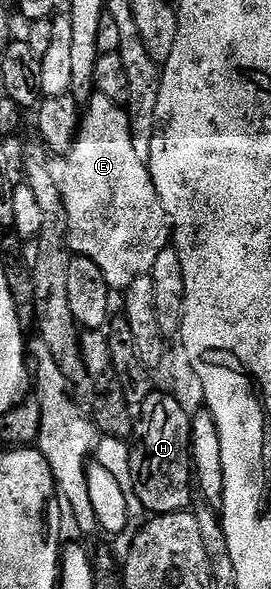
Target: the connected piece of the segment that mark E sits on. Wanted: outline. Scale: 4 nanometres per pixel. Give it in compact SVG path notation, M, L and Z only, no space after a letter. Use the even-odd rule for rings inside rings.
M94 92L84 106L81 127L73 146L64 155L50 160L49 170L59 195L63 197L63 207L67 209L69 248L74 254L91 259L95 267L103 271L103 279L107 279L113 291L124 291L135 283L135 279L150 276L155 259L159 259L159 251L170 248L173 226L163 207L163 199L159 199L159 191L155 191L147 162L139 159L131 143L128 112L111 103L107 95Z

